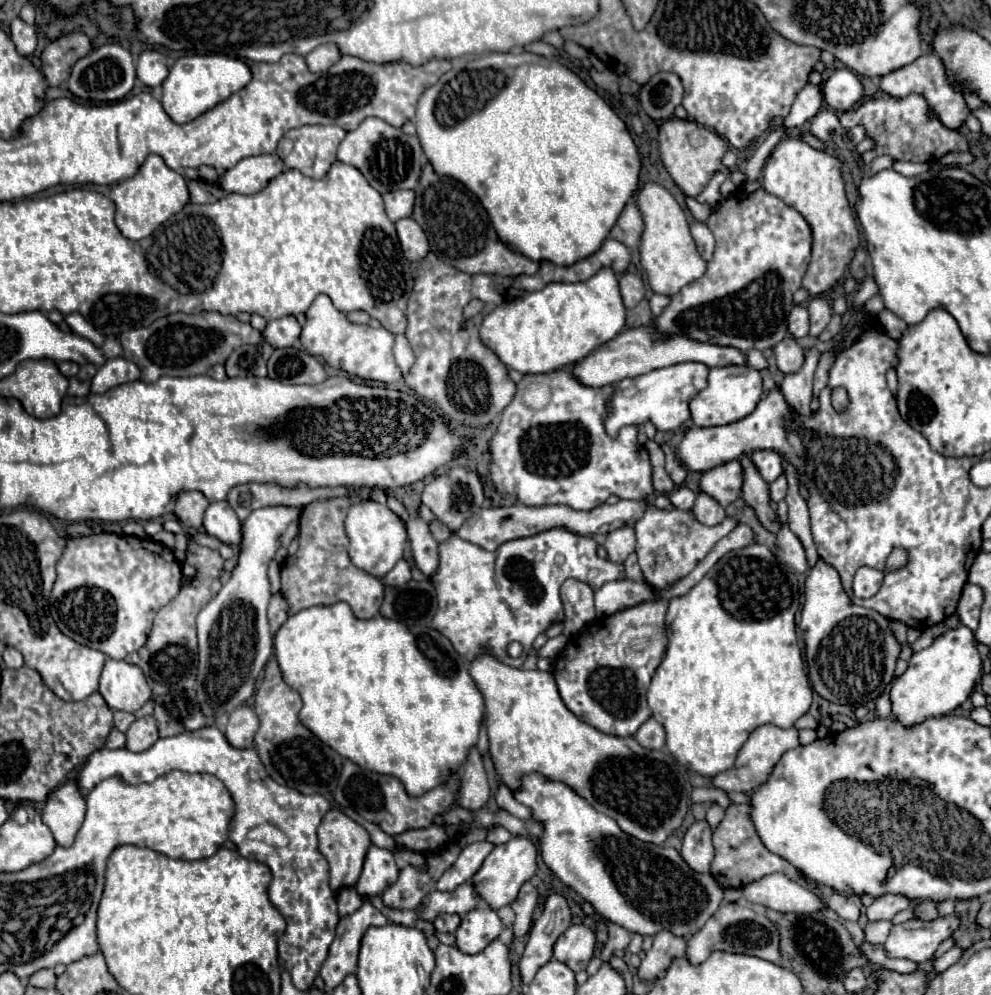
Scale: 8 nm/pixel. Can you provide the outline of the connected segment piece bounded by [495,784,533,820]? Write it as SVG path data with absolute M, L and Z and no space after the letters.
M499 784L499 790L497 790L495 800L497 800L497 806L499 806L499 808L505 808L507 812L511 812L513 816L517 816L517 818L521 818L521 820L529 820L531 814L533 814L531 808L519 804L519 802L513 798L511 790L509 790L507 786L503 786L503 784Z

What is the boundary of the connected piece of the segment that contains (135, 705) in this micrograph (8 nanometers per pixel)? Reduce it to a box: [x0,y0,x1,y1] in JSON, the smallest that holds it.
[99,658,151,712]

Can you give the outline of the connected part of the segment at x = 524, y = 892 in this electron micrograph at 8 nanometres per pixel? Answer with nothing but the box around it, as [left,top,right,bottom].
[511,882,537,940]

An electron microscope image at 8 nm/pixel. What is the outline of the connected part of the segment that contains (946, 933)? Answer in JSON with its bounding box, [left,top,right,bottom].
[885,912,961,964]

